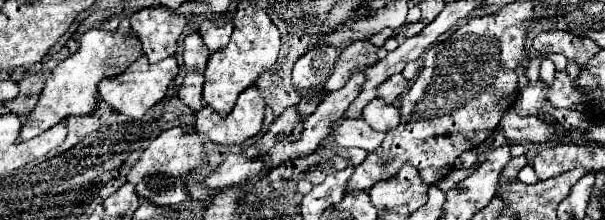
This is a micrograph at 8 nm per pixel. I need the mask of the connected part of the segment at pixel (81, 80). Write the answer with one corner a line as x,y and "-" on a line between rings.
89,29
81,35
81,47
77,53
61,61
49,79
45,81
45,87
39,95
39,101
31,115
25,119
19,141
33,139
41,135
43,131
51,129
53,125
61,123
69,115
89,115
97,107
99,95
97,95
97,83
103,79
111,79
113,75
121,75
135,59
141,57
141,43
133,39
133,35
117,35
111,31
101,29

